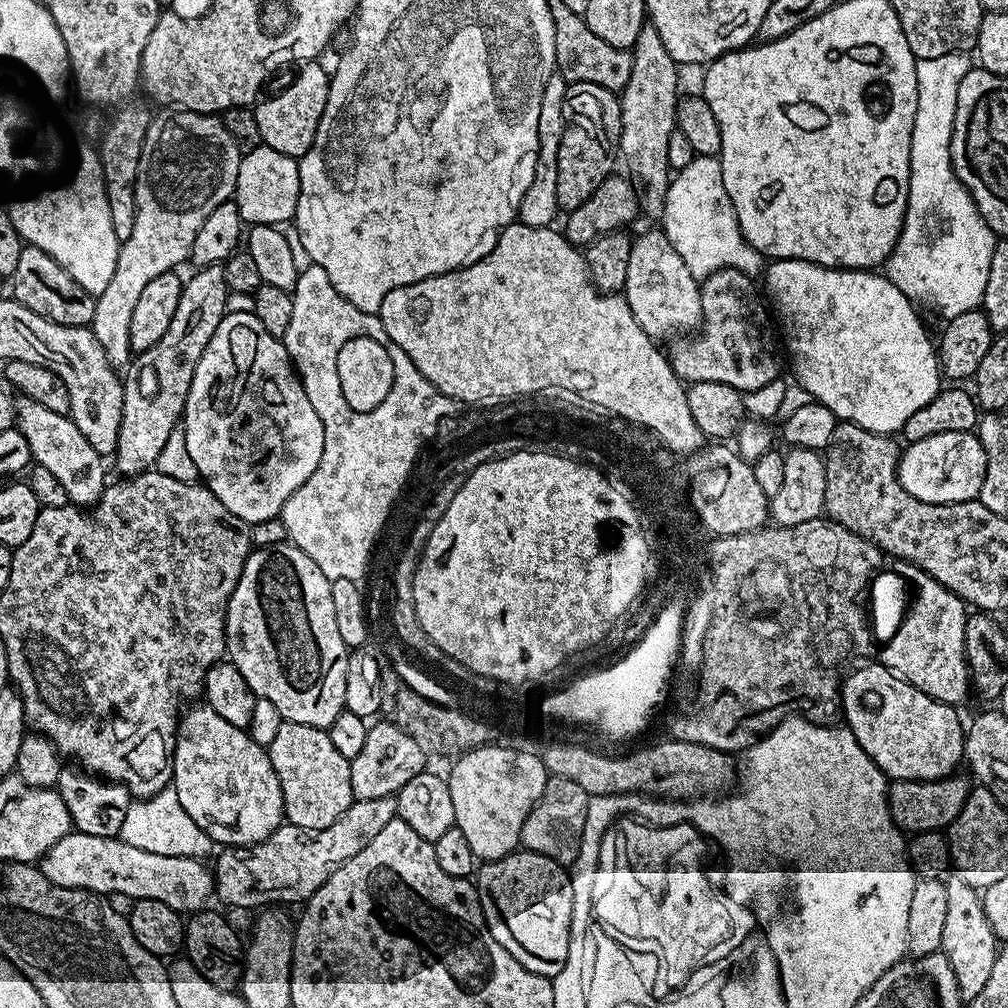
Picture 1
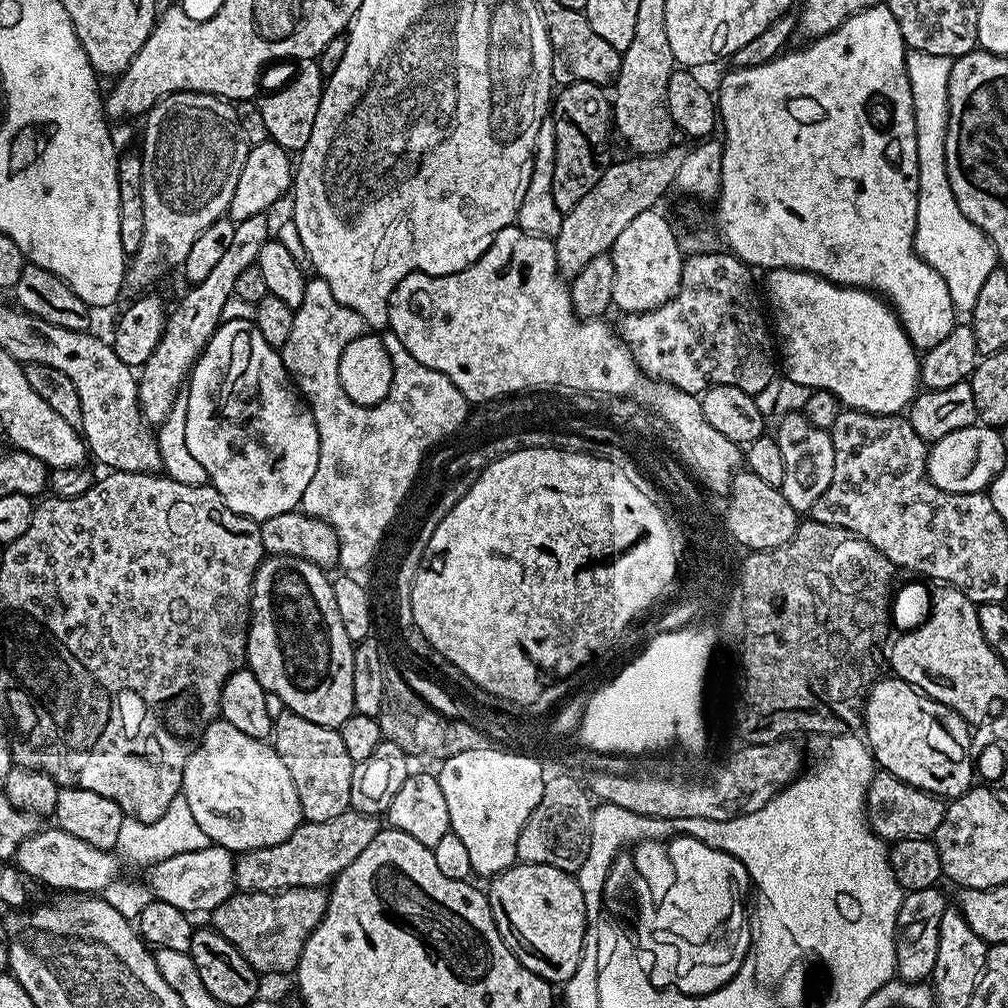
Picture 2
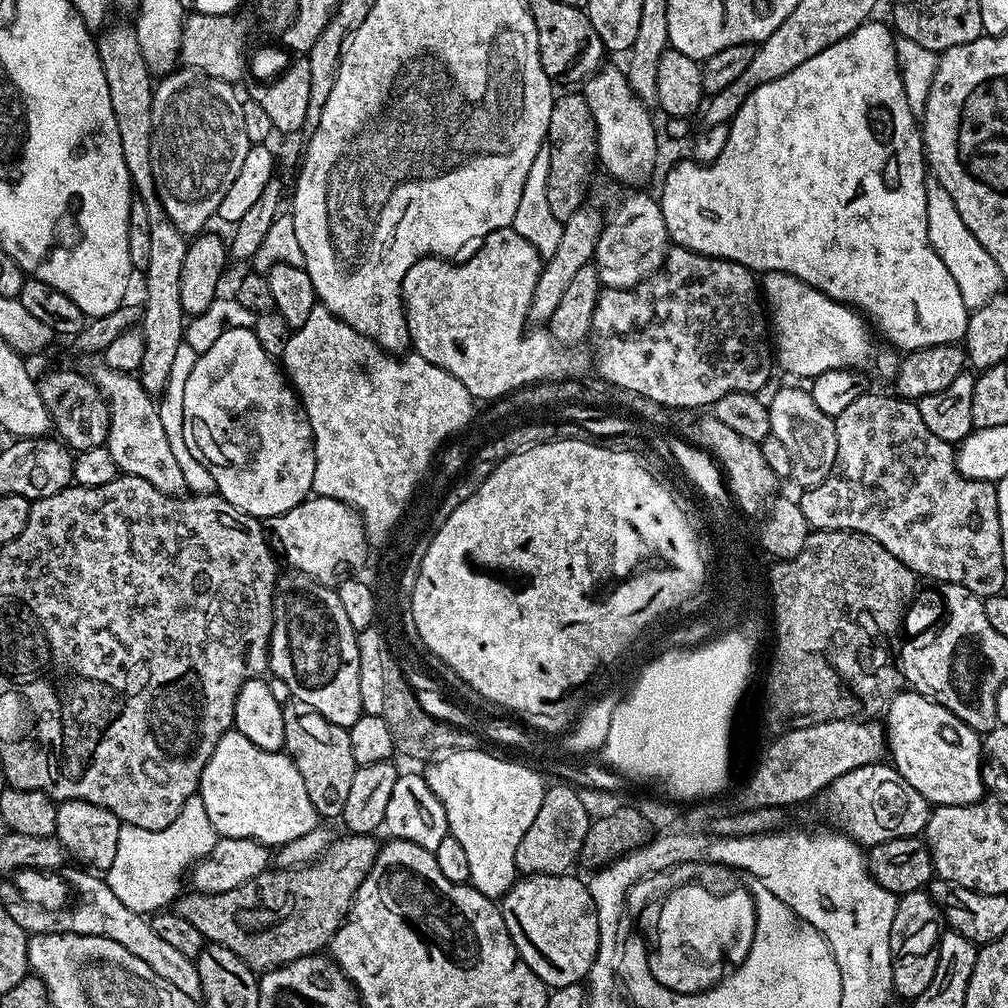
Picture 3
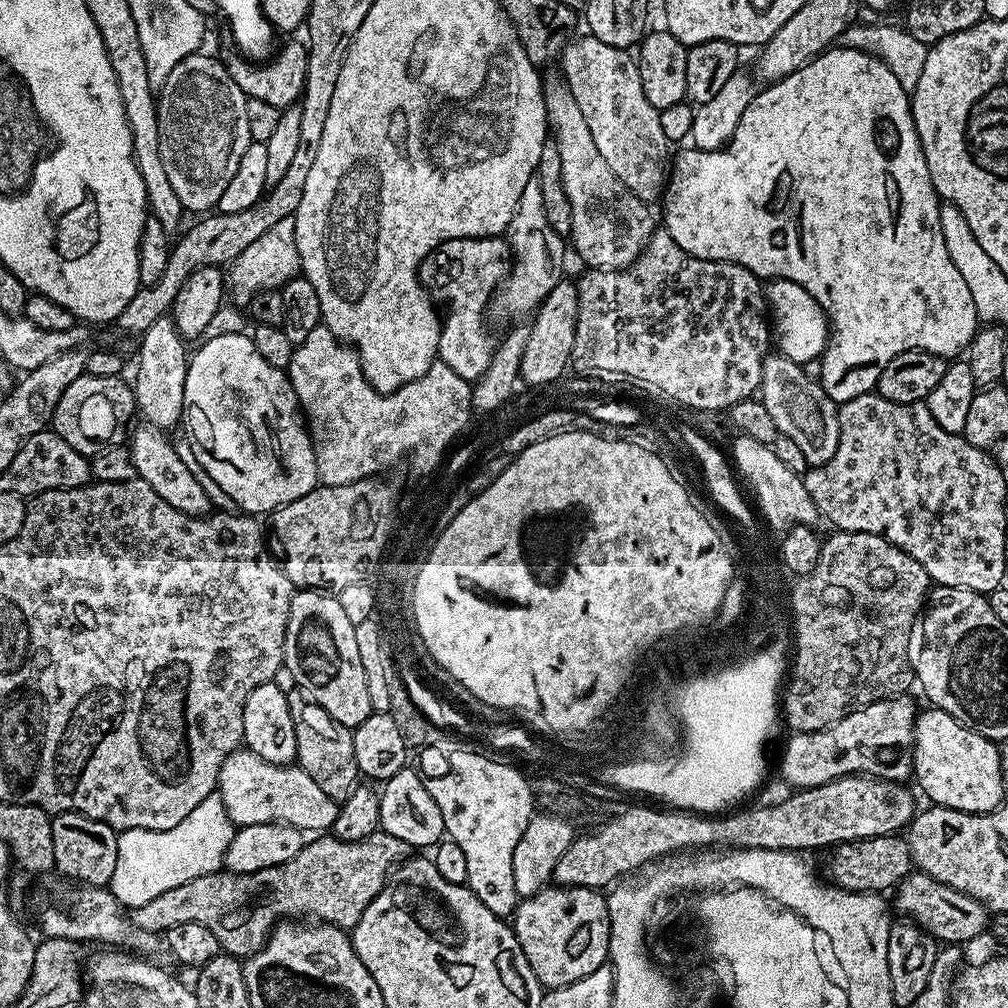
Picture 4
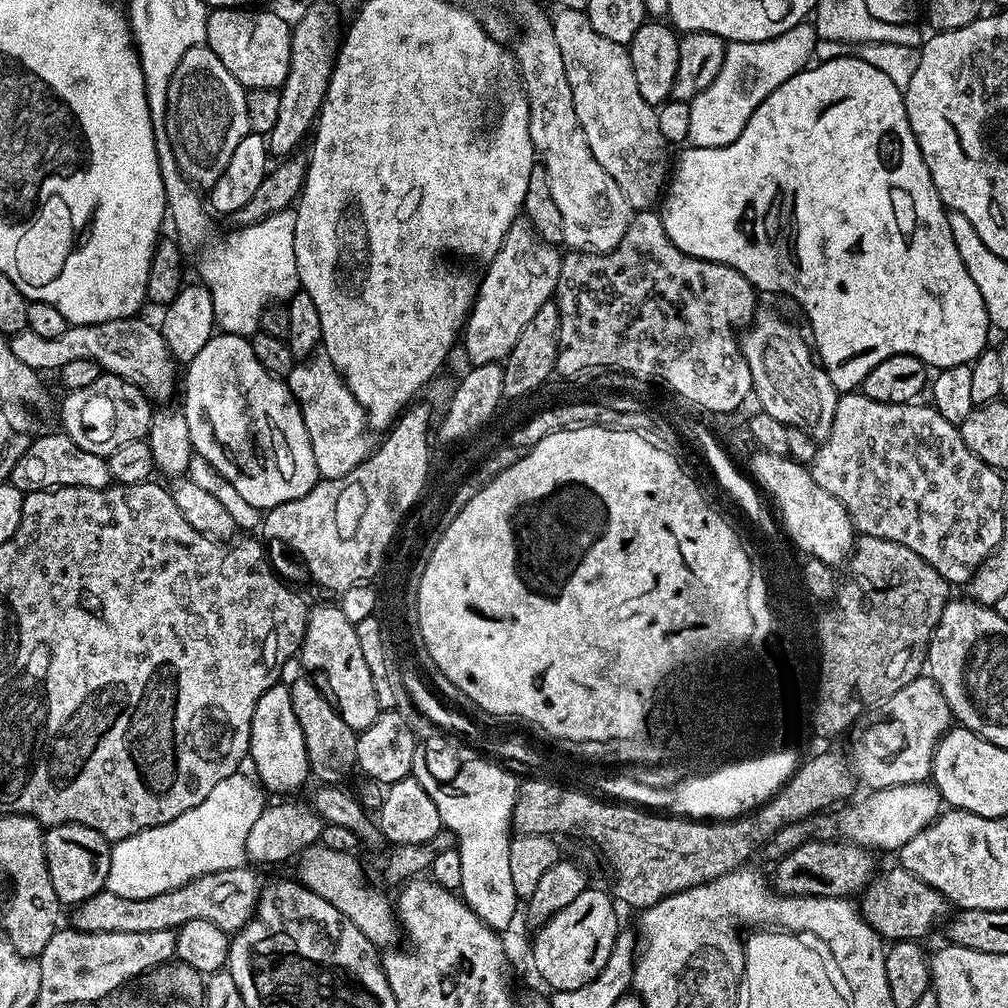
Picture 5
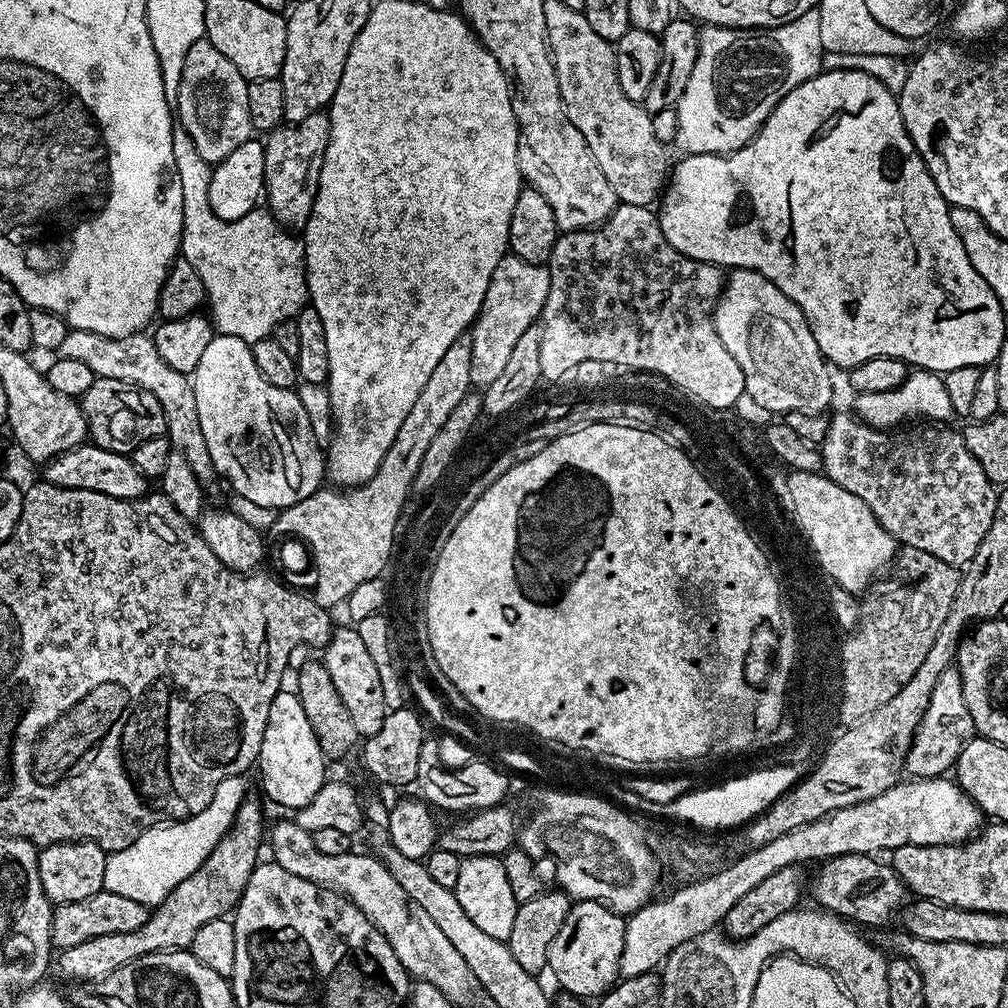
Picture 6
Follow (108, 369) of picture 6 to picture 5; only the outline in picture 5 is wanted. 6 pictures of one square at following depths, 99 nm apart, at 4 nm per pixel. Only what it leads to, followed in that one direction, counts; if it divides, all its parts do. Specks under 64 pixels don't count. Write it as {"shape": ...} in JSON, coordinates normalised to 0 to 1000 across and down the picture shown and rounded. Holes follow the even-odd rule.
{"shape":[[[138,313],[106,317],[96,321],[72,321],[67,324],[65,331],[58,335],[42,335],[38,331],[27,327],[11,334],[10,340],[14,351],[26,363],[36,366],[37,369],[47,370],[47,365],[59,367],[65,363],[65,359],[73,359],[77,355],[89,355],[97,359],[97,363],[108,373],[116,373],[130,381],[136,381],[143,392],[152,398],[167,399],[171,388],[176,388],[176,362],[167,349],[165,339],[161,335],[158,324],[147,317],[139,317]]]}

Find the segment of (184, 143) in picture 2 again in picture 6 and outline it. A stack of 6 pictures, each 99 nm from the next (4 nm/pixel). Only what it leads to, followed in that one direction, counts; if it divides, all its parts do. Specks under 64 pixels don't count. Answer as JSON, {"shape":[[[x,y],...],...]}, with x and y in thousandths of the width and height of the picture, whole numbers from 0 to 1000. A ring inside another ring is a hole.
{"shape":[[[205,38],[192,42],[192,46],[185,50],[173,111],[185,133],[188,133],[192,149],[208,165],[218,163],[224,153],[232,153],[240,141],[251,138],[252,128],[244,102],[245,88],[246,80],[232,65],[232,62],[228,62],[224,54],[216,54]]]}

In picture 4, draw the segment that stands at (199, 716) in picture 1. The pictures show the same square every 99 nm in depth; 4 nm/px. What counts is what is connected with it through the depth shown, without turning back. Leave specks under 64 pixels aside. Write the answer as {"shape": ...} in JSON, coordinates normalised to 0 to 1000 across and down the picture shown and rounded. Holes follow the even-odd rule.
{"shape":[[[244,741],[229,746],[224,756],[220,756],[216,789],[231,818],[239,821],[253,817],[287,817],[306,827],[317,827],[328,822],[335,801],[334,795],[319,788],[312,772],[296,760],[264,756],[264,752],[256,752],[256,748]]]}

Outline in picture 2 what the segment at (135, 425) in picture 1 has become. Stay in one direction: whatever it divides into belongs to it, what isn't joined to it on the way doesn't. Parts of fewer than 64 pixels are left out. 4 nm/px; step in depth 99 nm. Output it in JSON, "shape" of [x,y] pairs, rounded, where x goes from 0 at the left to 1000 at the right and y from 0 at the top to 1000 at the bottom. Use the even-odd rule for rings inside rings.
{"shape":[[[261,213],[233,219],[232,236],[221,255],[213,262],[212,268],[208,268],[207,274],[200,276],[200,280],[189,283],[186,287],[188,290],[176,300],[175,307],[166,311],[161,335],[153,351],[149,351],[149,355],[137,369],[137,399],[144,421],[158,423],[169,411],[174,396],[188,376],[194,356],[202,350],[202,344],[223,316],[222,305],[226,298],[231,297],[232,279],[240,273],[244,264],[253,262],[256,248],[260,248],[262,241],[268,237],[266,217],[265,213]]]}

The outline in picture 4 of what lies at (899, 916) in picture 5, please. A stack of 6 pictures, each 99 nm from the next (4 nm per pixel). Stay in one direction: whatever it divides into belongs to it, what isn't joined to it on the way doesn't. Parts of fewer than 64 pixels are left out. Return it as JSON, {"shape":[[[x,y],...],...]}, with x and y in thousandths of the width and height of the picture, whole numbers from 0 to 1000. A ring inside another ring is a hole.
{"shape":[[[907,863],[887,882],[887,901],[913,921],[917,921],[937,938],[956,938],[959,933],[972,929],[982,921],[982,906],[974,895],[938,879],[938,875],[931,875],[931,871],[923,871],[923,867]]]}

